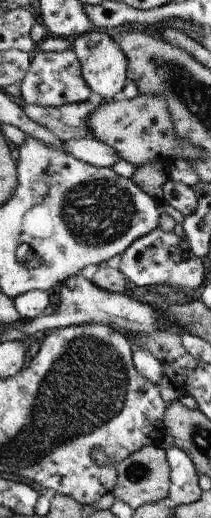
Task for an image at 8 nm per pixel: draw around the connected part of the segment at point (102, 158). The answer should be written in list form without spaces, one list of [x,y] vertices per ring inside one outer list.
[[[91,134],[83,139],[63,141],[60,148],[71,157],[97,167],[112,168],[120,160],[115,149],[96,140]]]

